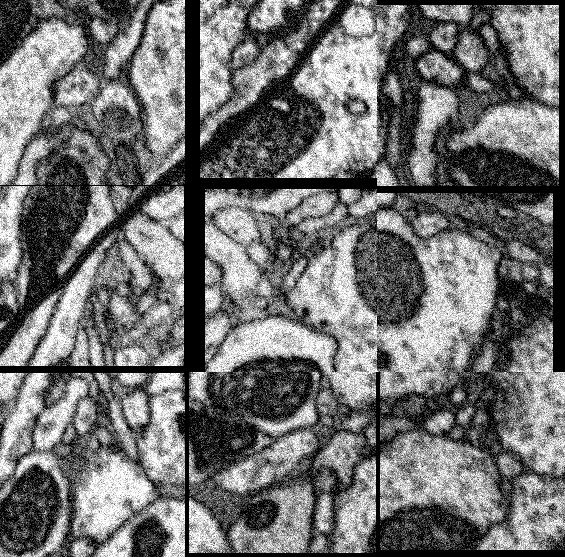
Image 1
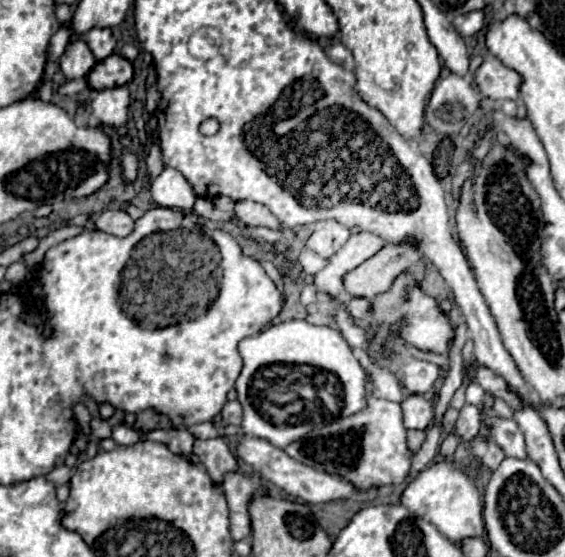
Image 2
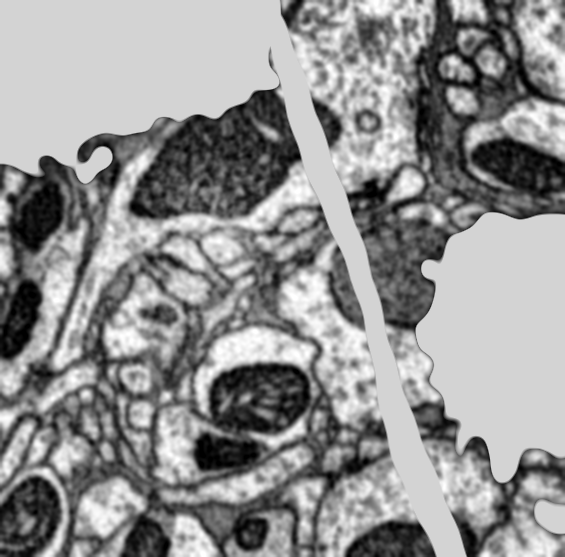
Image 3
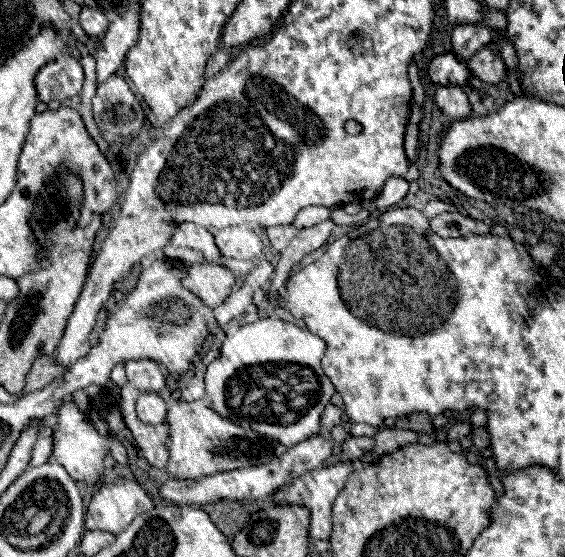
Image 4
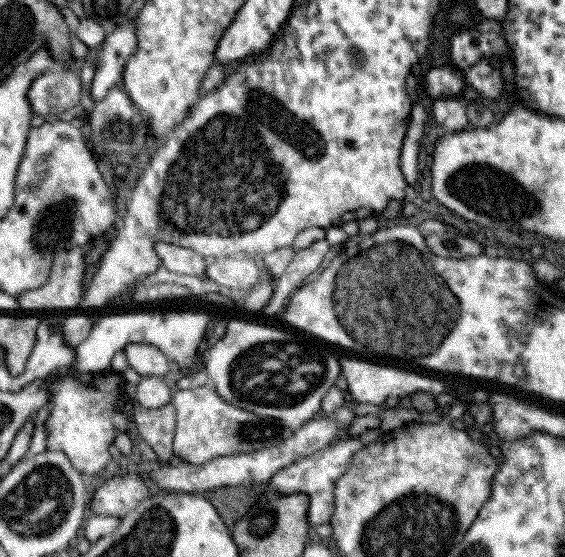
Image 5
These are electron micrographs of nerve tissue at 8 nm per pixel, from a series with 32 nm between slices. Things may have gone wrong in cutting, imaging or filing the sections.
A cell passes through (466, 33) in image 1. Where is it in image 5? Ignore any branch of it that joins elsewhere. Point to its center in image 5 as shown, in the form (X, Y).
(490, 82)

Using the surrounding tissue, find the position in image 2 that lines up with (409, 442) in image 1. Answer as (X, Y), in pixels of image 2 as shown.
(155, 453)

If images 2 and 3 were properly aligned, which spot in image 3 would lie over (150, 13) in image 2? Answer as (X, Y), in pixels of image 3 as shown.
(423, 10)

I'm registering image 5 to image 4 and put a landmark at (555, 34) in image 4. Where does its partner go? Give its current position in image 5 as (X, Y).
(554, 42)

